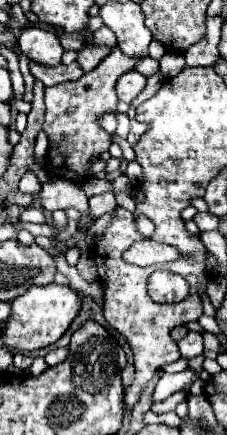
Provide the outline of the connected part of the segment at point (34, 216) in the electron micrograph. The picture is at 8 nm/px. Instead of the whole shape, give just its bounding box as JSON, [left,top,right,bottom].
[21,208,47,224]

